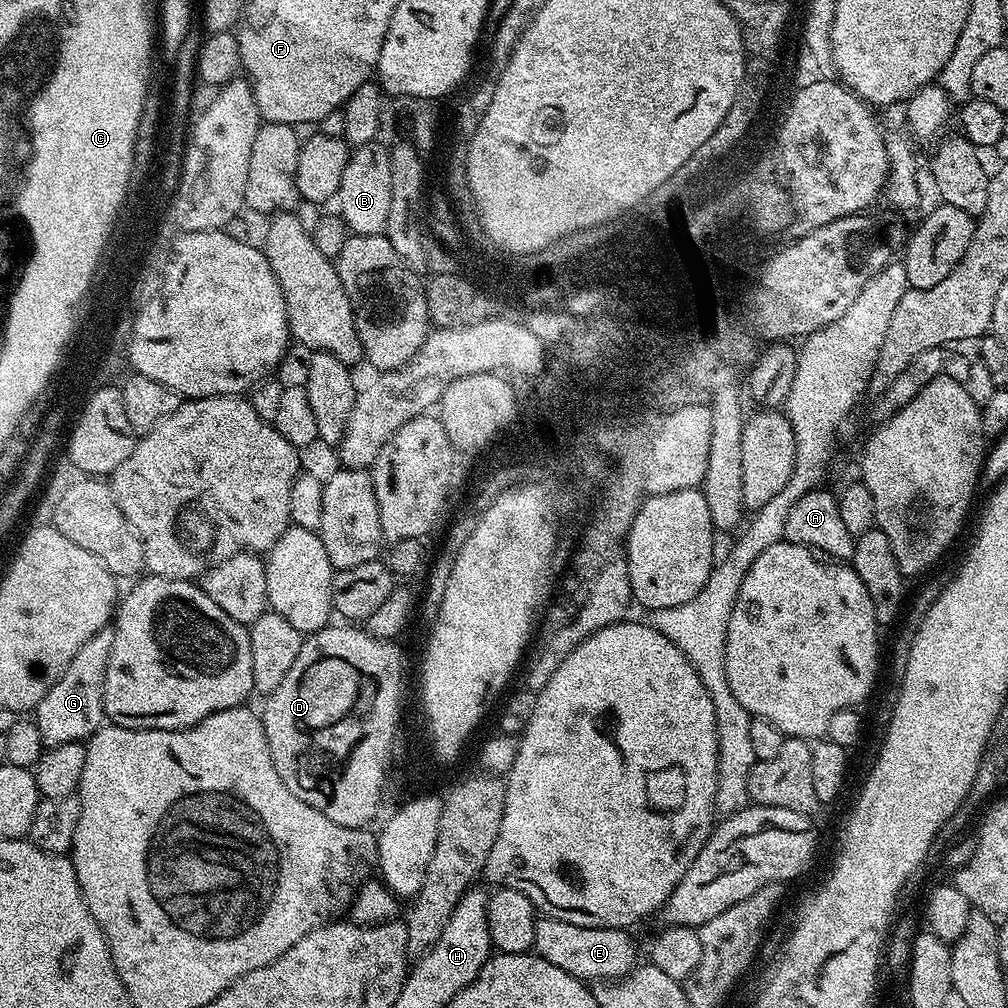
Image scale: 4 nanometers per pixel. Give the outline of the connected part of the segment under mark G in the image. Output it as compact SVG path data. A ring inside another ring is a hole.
M112 628L98 630L94 638L89 638L82 645L82 650L70 658L70 666L50 686L40 703L34 709L34 719L42 734L45 748L66 746L87 741L105 723L104 683L106 682L106 666L110 662L110 650L114 642Z

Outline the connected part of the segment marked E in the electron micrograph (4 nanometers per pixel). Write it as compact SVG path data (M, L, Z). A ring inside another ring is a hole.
M541 915L537 919L534 926L534 952L535 955L541 956L546 962L550 962L550 966L556 966L558 970L566 970L566 974L575 976L576 979L585 982L603 982L605 980L619 980L628 975L633 968L637 967L638 959L636 960L636 944L628 937L629 933L623 928L587 928L586 926L574 926L574 922L562 922L553 916Z

